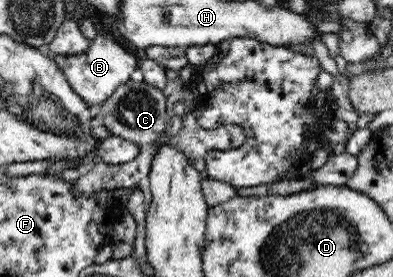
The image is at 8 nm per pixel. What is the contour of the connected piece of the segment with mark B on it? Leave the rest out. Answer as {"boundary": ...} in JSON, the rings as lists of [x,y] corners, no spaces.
{"boundary":[[[95,35],[92,43],[83,54],[54,55],[53,59],[74,92],[79,94],[79,97],[82,97],[83,101],[86,101],[89,106],[101,107],[119,85],[125,85],[129,81],[131,71],[137,69],[135,55],[125,51],[125,47],[121,47],[109,35]]]}

